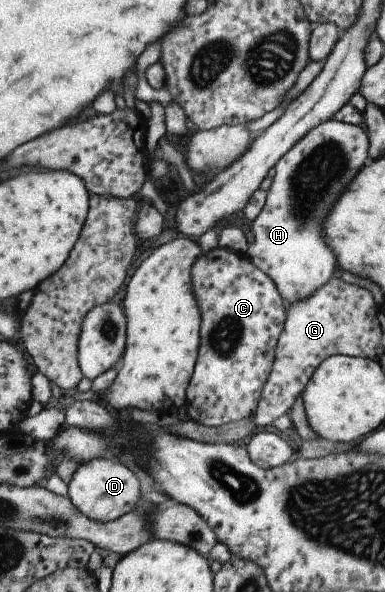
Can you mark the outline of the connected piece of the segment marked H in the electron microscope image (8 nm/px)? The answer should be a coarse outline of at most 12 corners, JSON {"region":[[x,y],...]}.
{"region":[[329,118],[273,166],[245,255],[285,308],[331,279],[321,213],[368,135]]}

